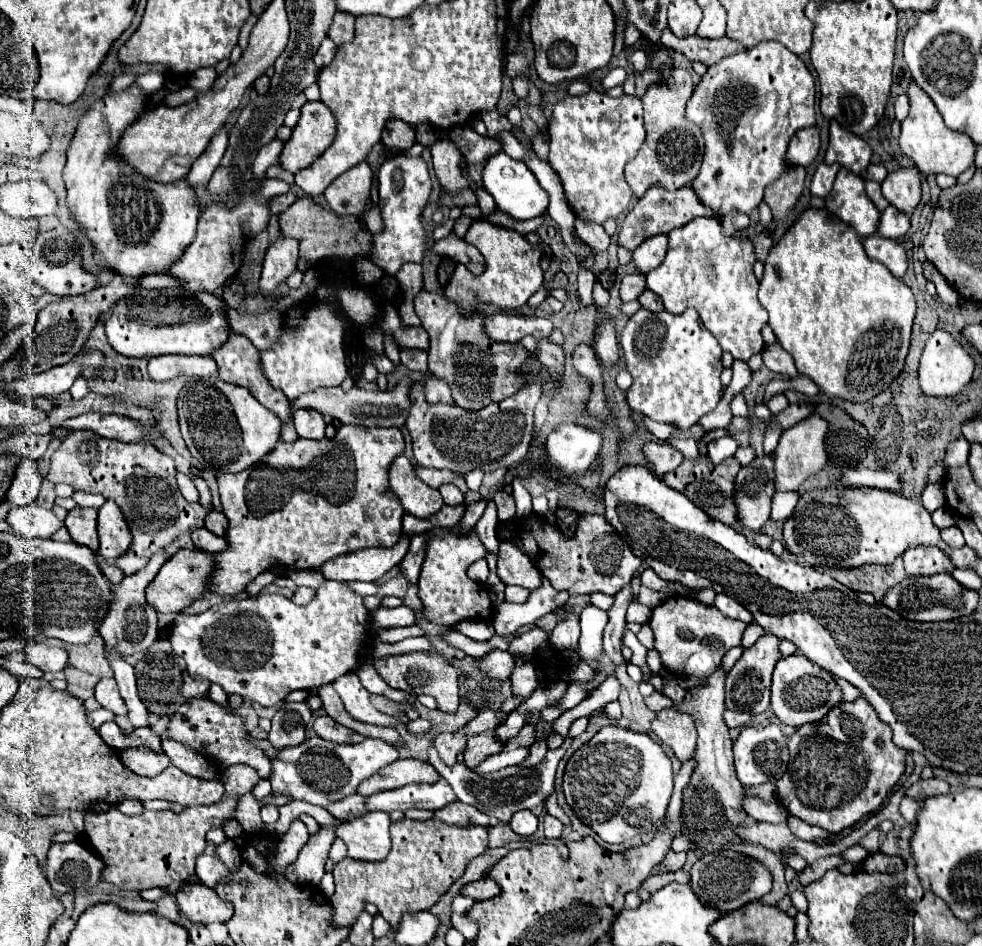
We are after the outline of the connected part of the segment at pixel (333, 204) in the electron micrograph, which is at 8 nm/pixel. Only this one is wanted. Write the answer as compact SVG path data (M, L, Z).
M362 162L330 184L326 188L324 198L328 206L338 216L360 216L366 204L366 198L370 196L372 188L372 170L368 162Z

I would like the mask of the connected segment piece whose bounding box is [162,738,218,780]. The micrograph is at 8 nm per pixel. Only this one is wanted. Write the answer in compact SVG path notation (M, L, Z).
M162 738L162 750L164 754L172 760L174 766L182 768L182 772L196 776L196 778L218 778L218 768L214 768L214 764L210 764L210 760L198 756L194 750L184 748L182 744L174 744L172 740Z

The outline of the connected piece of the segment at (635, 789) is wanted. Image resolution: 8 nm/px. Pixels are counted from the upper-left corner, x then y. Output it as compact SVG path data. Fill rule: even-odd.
M614 724L602 728L588 744L584 744L580 750L574 752L574 756L566 764L562 786L566 802L572 806L574 814L584 824L588 824L604 842L622 844L642 832L654 830L664 820L672 796L674 774L672 774L672 762L660 744L656 744L648 734L638 734Z

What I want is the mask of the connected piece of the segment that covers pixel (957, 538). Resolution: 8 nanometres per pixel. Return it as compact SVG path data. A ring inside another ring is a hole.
M958 526L944 528L944 530L942 530L942 538L944 538L944 542L946 542L948 546L952 546L952 548L962 548L962 546L966 544L966 542L964 542L964 536L962 536L962 532L960 532Z

